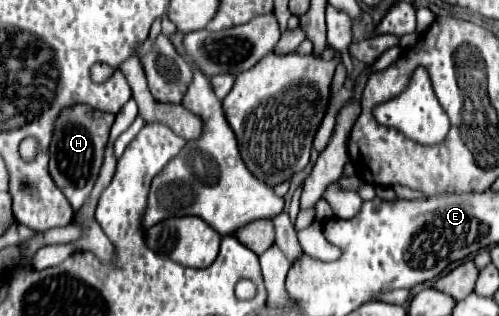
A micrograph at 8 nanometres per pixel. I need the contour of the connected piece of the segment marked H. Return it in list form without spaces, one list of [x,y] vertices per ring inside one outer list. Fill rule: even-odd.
[[[74,105],[70,109],[64,109],[56,121],[54,137],[50,143],[50,175],[54,183],[60,187],[60,191],[66,195],[74,211],[82,207],[98,179],[112,123],[112,113],[94,111],[86,105]]]

